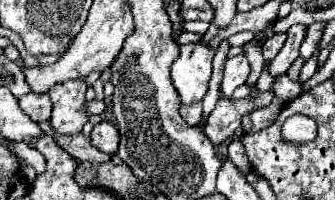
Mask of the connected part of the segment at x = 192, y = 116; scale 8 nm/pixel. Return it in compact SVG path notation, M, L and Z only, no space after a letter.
M191 103L191 107L179 107L179 115L187 125L197 125L201 121L201 103Z

